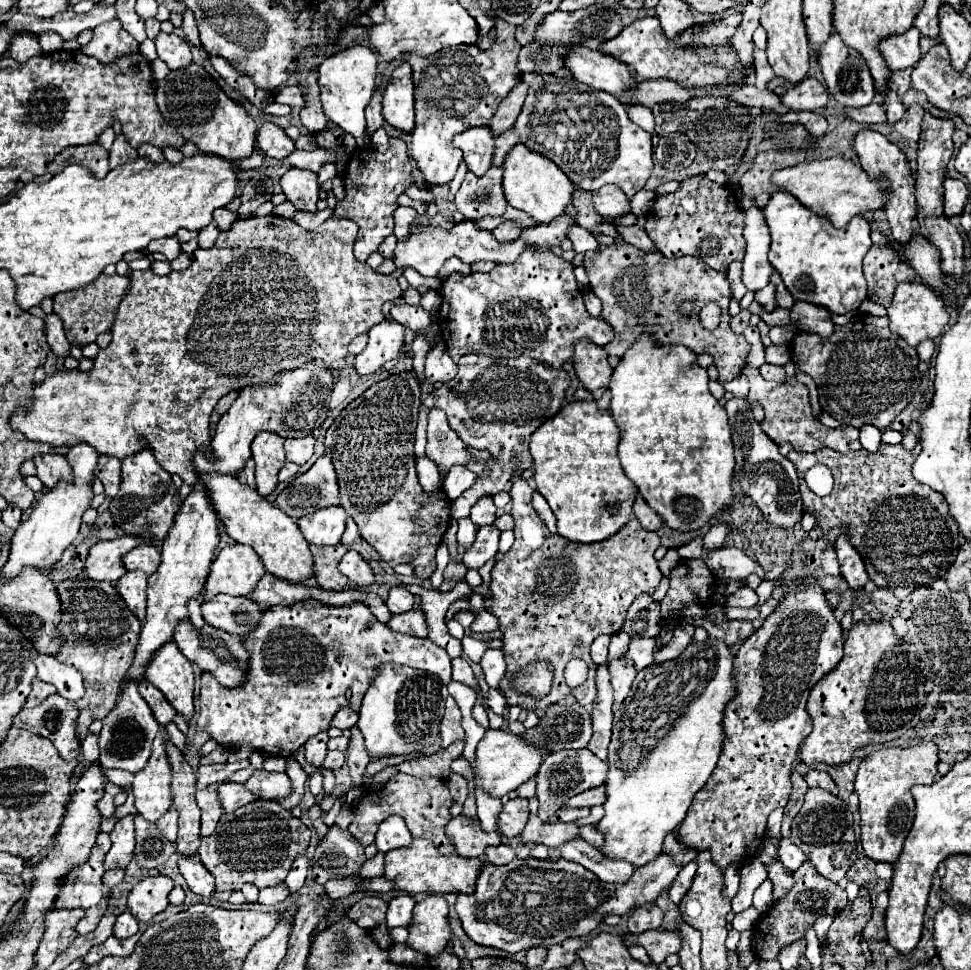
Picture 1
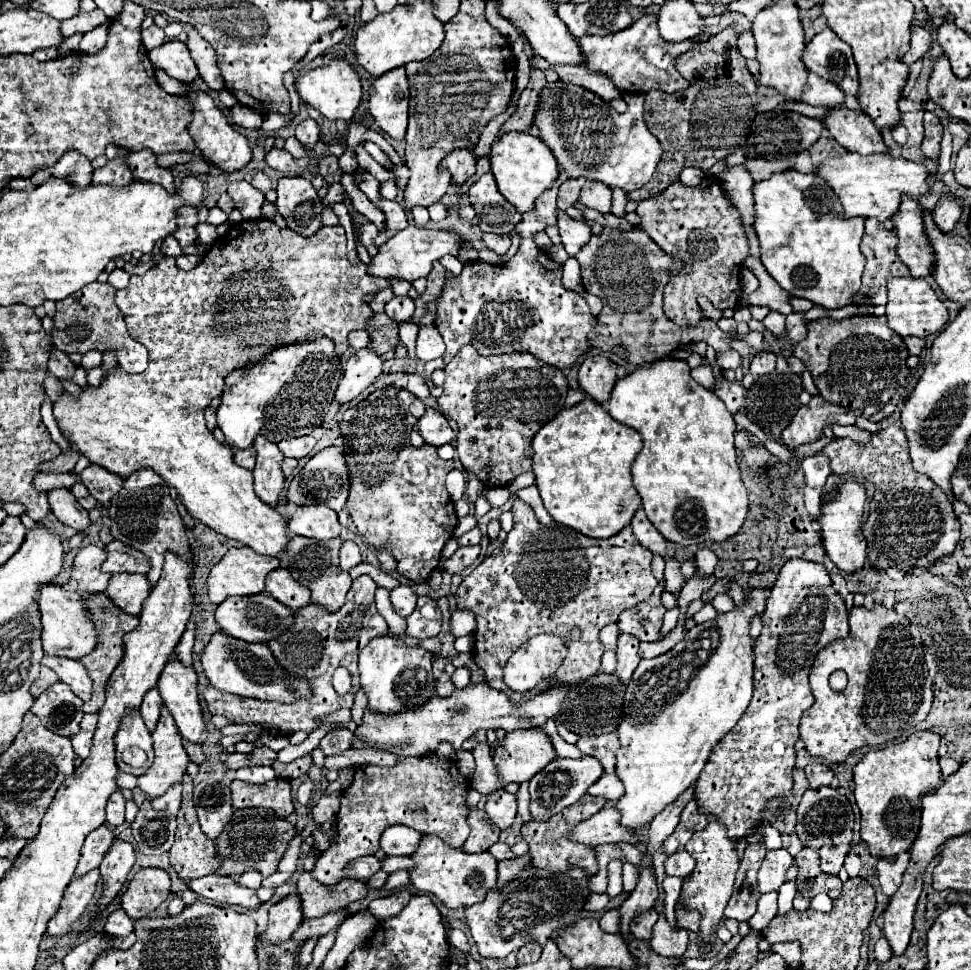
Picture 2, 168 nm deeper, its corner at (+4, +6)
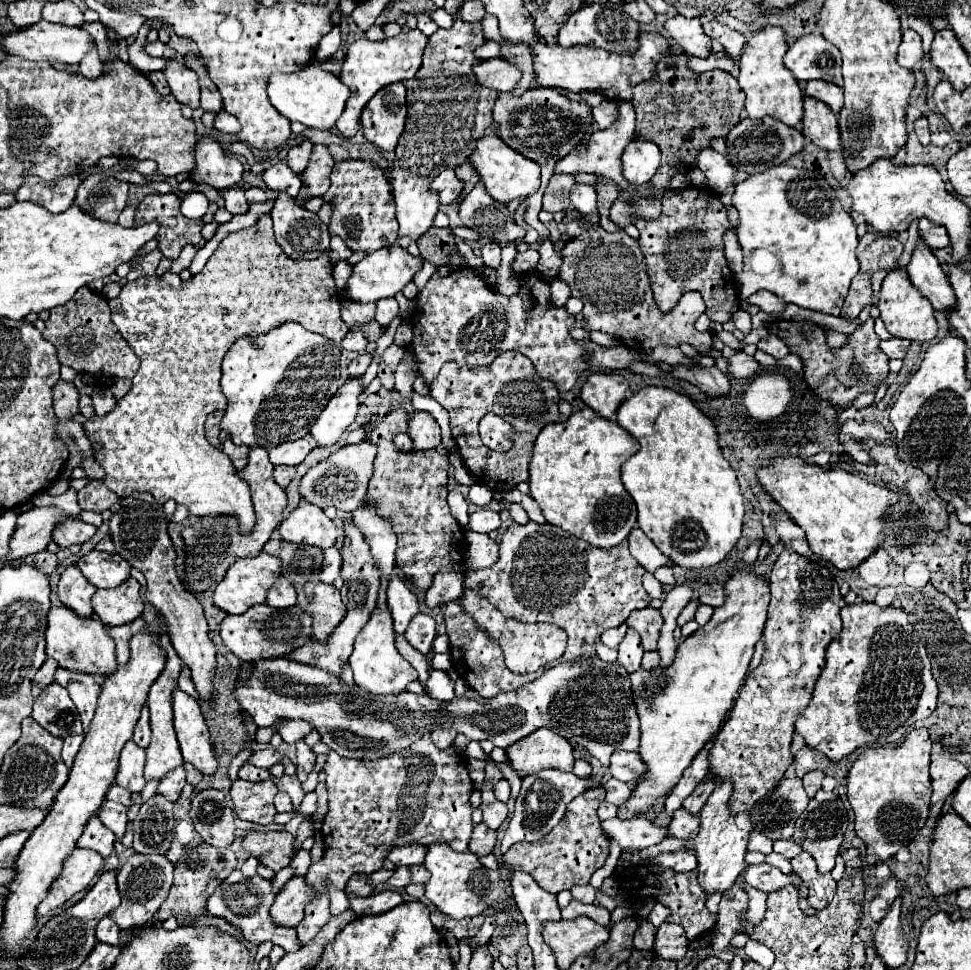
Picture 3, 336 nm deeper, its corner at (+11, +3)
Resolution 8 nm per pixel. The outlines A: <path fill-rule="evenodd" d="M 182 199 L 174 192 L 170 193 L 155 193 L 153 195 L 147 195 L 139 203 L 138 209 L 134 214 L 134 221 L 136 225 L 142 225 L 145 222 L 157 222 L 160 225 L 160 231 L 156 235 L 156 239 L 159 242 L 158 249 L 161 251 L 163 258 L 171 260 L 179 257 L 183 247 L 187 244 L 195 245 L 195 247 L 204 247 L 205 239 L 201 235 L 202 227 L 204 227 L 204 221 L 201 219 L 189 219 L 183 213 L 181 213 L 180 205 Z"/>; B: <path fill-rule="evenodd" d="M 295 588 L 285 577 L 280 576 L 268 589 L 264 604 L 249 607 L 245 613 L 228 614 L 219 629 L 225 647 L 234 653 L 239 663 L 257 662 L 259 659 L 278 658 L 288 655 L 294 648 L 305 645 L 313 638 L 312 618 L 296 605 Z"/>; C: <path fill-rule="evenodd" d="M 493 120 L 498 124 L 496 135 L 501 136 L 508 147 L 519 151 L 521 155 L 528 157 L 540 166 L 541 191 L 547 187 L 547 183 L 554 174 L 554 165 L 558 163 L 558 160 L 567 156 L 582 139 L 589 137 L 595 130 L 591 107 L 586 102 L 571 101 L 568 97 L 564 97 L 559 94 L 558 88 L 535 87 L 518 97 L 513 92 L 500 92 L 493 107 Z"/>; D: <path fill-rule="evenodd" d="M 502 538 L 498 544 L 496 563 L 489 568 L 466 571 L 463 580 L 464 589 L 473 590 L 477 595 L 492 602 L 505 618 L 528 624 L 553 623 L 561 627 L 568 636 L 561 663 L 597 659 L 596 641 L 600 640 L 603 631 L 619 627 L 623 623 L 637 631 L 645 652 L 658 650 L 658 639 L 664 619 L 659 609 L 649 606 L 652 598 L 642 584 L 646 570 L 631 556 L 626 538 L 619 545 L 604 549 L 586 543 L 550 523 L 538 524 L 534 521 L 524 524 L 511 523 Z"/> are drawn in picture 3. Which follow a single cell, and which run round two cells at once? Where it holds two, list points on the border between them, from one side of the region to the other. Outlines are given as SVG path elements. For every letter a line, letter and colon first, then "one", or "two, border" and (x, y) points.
A: one
B: two, border (264, 604), (277, 608), (284, 608), (295, 604)
C: one
D: two, border (648, 606), (635, 609), (625, 619), (626, 622)

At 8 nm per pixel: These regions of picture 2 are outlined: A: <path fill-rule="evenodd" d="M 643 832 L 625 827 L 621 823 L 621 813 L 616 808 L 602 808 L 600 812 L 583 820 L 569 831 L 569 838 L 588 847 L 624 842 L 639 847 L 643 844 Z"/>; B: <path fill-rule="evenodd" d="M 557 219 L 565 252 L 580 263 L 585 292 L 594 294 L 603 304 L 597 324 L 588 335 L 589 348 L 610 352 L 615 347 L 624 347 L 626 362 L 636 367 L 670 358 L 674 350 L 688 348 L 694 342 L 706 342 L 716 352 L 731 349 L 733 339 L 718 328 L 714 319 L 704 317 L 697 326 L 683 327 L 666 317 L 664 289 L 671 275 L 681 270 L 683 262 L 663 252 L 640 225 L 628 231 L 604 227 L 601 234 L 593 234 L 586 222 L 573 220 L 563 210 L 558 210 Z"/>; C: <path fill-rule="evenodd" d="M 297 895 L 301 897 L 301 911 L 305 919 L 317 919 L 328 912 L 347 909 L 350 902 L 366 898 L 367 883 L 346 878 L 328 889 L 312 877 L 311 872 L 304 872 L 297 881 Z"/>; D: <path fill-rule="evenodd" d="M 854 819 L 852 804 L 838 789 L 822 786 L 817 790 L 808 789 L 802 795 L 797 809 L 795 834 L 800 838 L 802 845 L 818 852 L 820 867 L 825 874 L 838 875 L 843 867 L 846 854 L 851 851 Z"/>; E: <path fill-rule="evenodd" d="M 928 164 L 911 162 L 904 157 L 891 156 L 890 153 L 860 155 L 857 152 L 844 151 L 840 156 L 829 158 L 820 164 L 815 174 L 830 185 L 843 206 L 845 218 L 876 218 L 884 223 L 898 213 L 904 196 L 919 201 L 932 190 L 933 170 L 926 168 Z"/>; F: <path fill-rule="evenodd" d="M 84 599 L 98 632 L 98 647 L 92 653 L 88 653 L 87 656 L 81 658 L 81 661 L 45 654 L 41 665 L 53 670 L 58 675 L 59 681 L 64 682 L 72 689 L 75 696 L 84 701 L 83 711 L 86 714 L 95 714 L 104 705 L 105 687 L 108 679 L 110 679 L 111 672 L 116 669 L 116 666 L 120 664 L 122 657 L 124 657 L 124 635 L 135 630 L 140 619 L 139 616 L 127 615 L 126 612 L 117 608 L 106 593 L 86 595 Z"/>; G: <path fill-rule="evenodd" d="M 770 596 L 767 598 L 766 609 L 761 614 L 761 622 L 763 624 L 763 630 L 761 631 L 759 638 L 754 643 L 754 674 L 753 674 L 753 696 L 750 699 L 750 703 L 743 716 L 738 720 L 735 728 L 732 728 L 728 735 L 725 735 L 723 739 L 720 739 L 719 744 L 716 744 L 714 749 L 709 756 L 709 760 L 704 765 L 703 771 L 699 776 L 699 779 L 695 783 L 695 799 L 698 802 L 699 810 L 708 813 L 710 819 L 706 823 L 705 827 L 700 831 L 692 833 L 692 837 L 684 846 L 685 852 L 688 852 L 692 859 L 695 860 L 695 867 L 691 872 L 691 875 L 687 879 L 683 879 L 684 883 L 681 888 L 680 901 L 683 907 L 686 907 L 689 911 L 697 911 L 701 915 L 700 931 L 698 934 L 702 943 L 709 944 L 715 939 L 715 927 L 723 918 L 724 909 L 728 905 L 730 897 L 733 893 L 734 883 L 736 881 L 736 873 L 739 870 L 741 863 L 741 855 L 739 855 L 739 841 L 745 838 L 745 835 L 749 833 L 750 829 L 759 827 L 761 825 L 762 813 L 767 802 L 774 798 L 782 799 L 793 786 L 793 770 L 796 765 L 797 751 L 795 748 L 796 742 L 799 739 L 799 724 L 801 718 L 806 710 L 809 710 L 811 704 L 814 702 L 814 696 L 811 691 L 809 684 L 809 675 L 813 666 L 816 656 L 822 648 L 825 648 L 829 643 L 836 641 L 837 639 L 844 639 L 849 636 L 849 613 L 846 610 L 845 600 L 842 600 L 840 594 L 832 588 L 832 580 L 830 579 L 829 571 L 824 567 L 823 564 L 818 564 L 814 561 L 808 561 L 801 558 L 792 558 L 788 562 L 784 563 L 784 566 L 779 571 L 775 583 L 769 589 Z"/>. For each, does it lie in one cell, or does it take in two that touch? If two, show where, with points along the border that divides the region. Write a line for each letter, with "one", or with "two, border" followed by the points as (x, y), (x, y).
A: one
B: two, border (592, 233), (575, 254), (575, 257)
C: one
D: one
E: one
F: two, border (81, 661), (80, 663), (92, 680), (90, 698), (84, 703)
G: two, border (710, 818), (714, 816), (719, 819), (724, 824), (726, 832), (739, 840)

